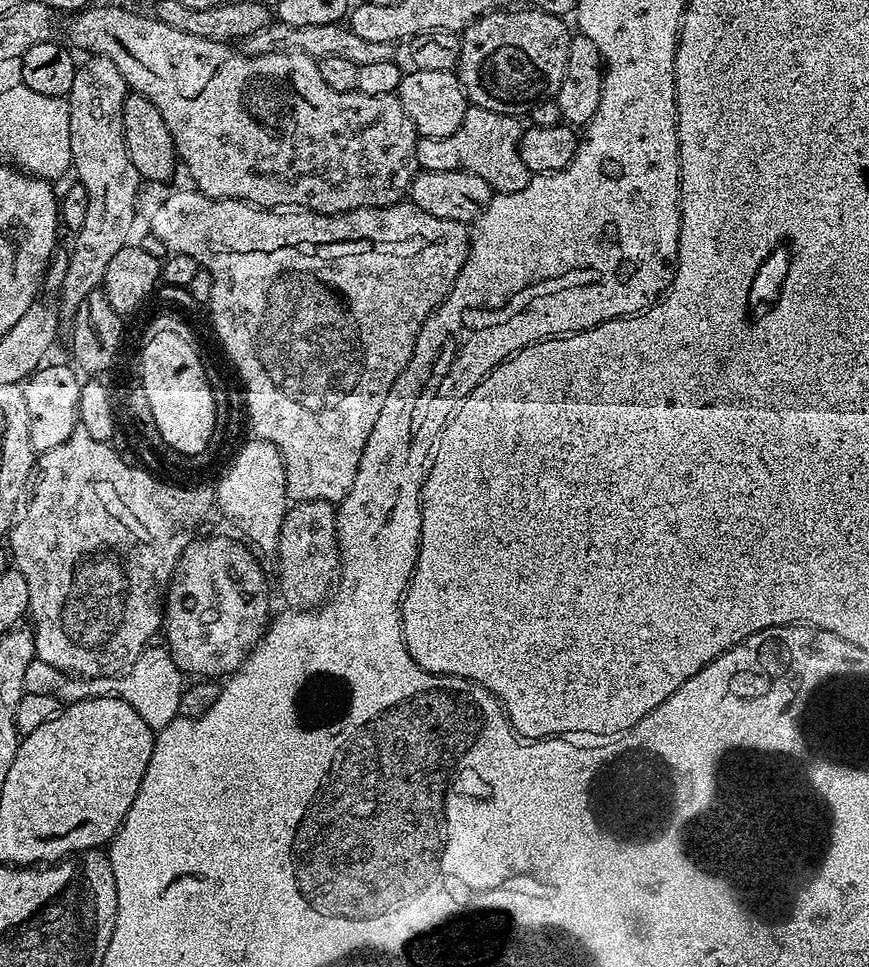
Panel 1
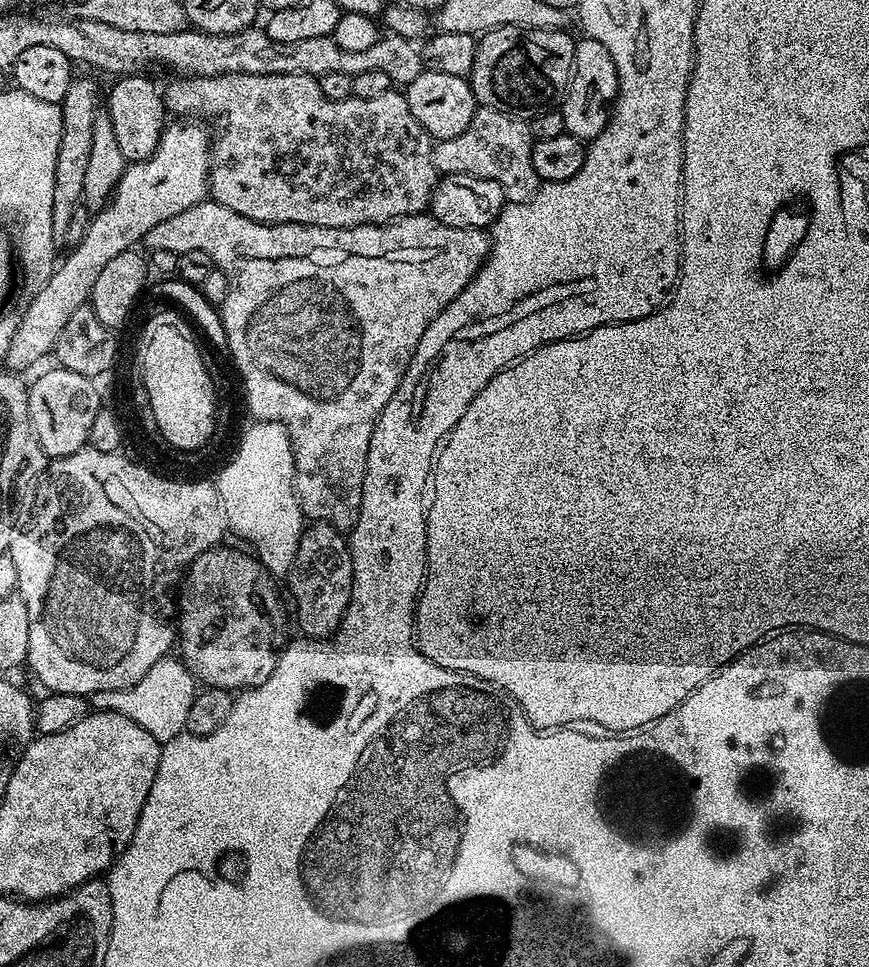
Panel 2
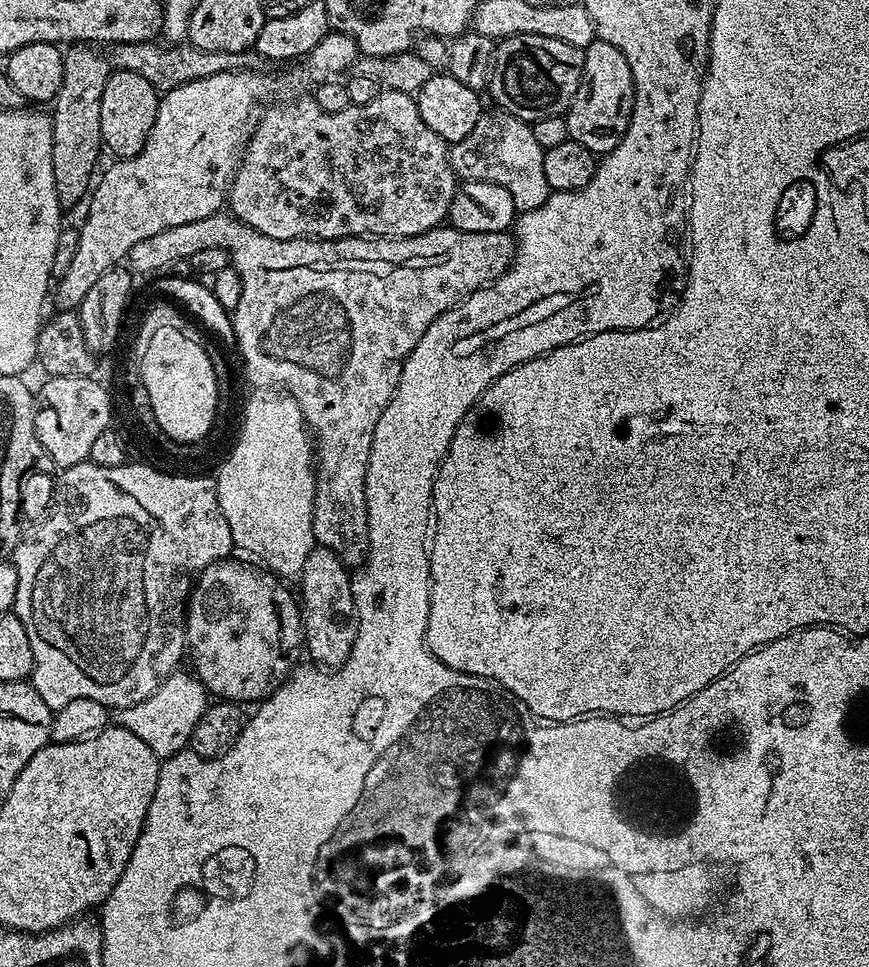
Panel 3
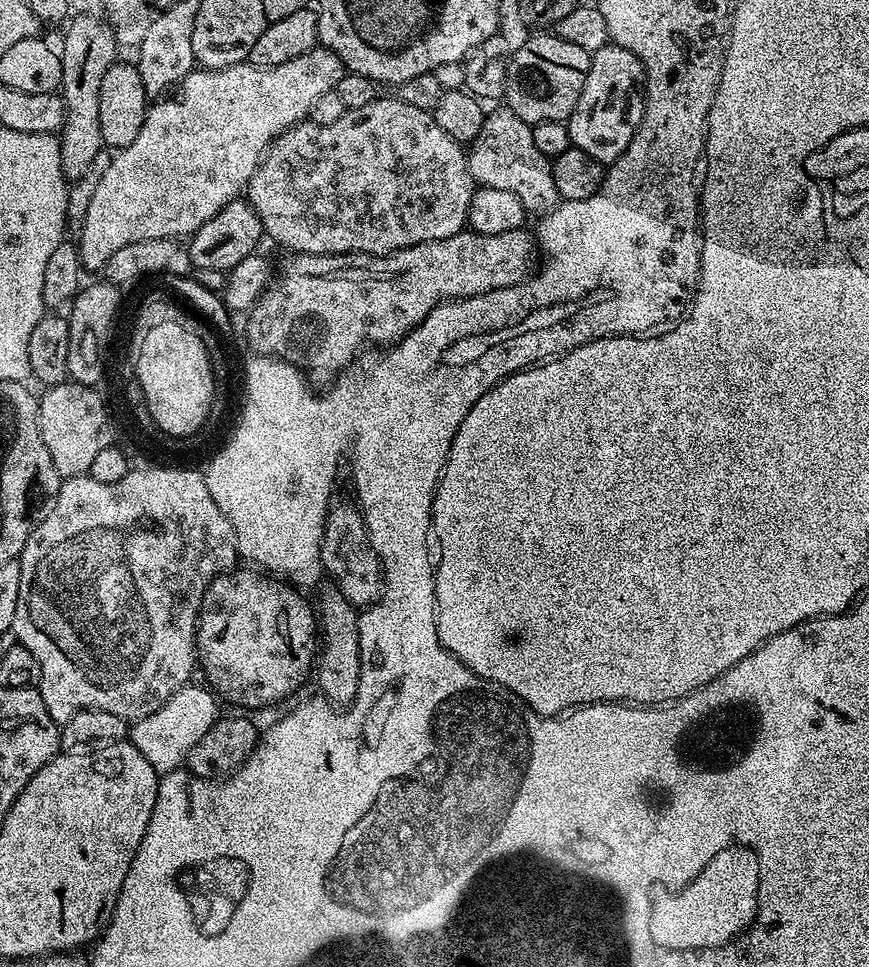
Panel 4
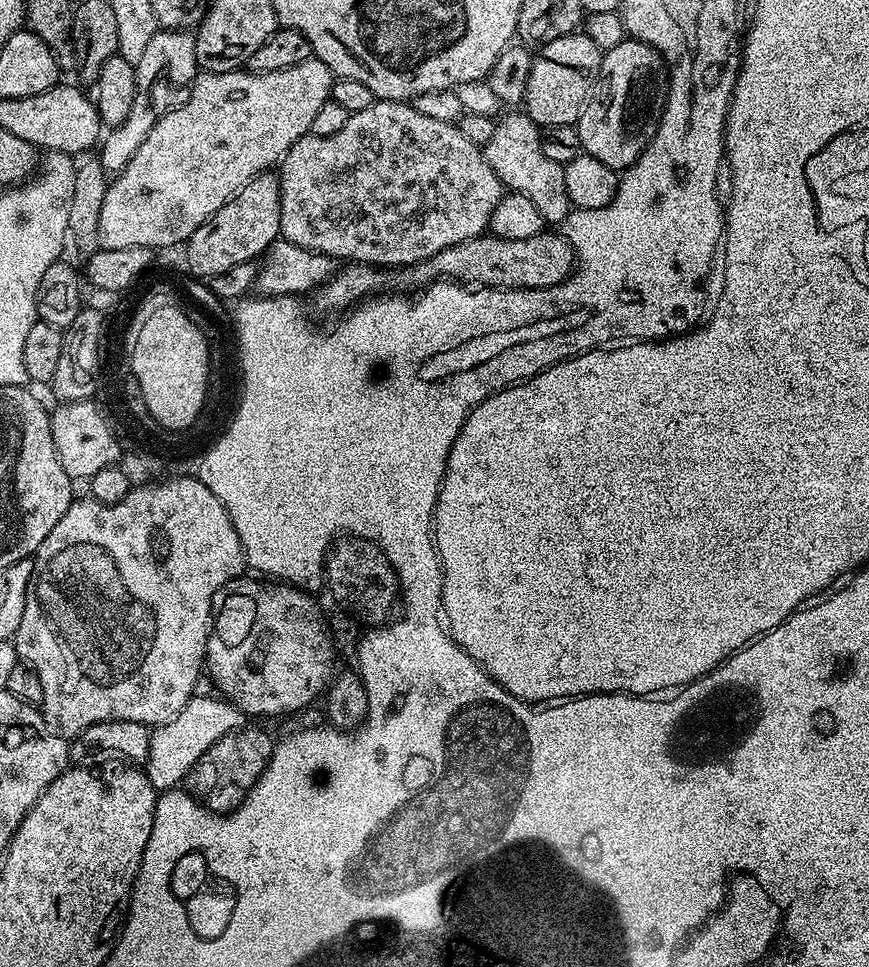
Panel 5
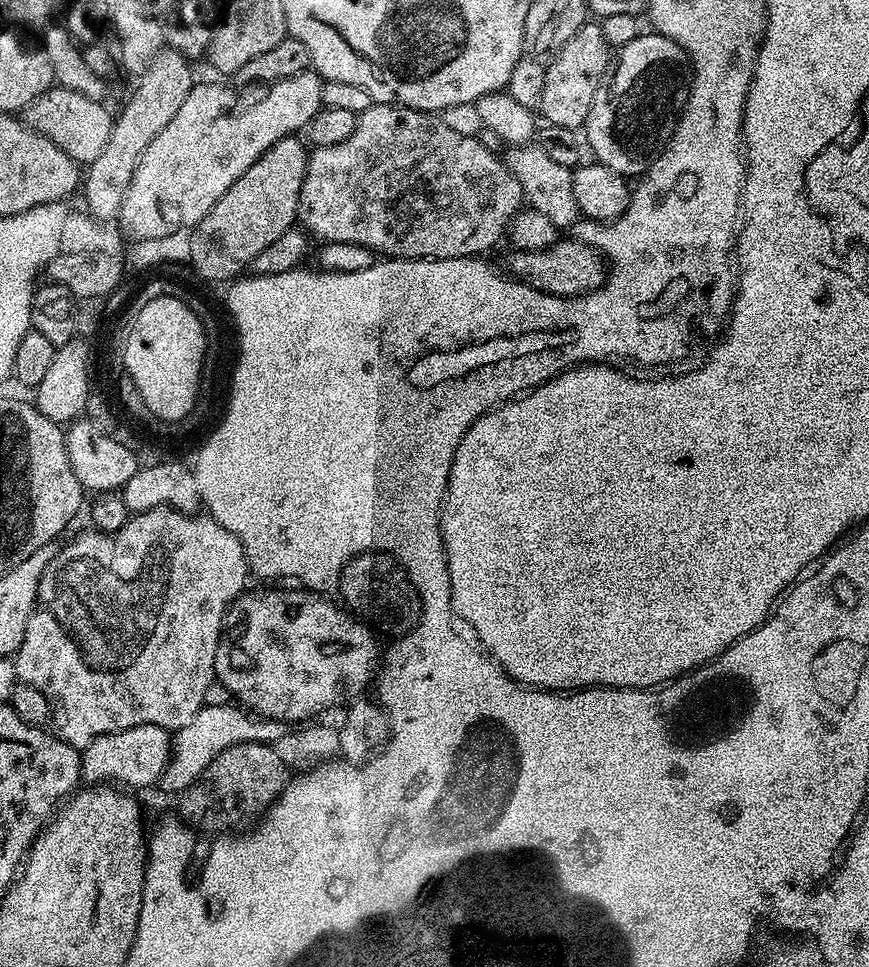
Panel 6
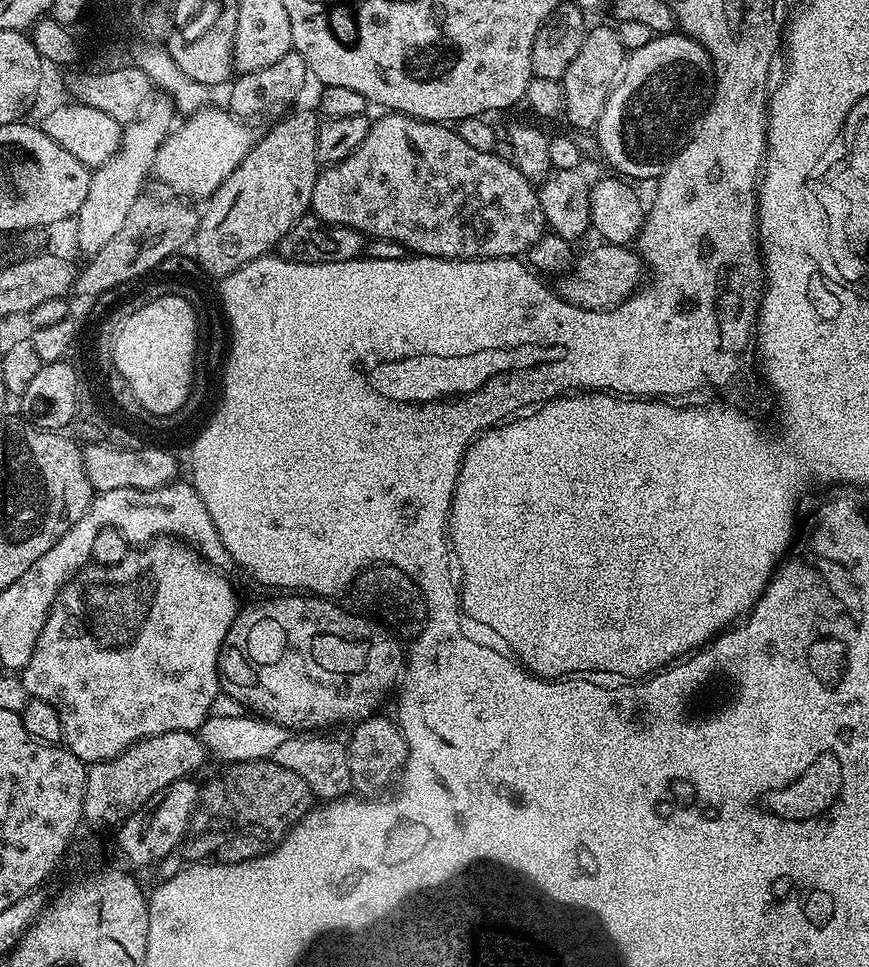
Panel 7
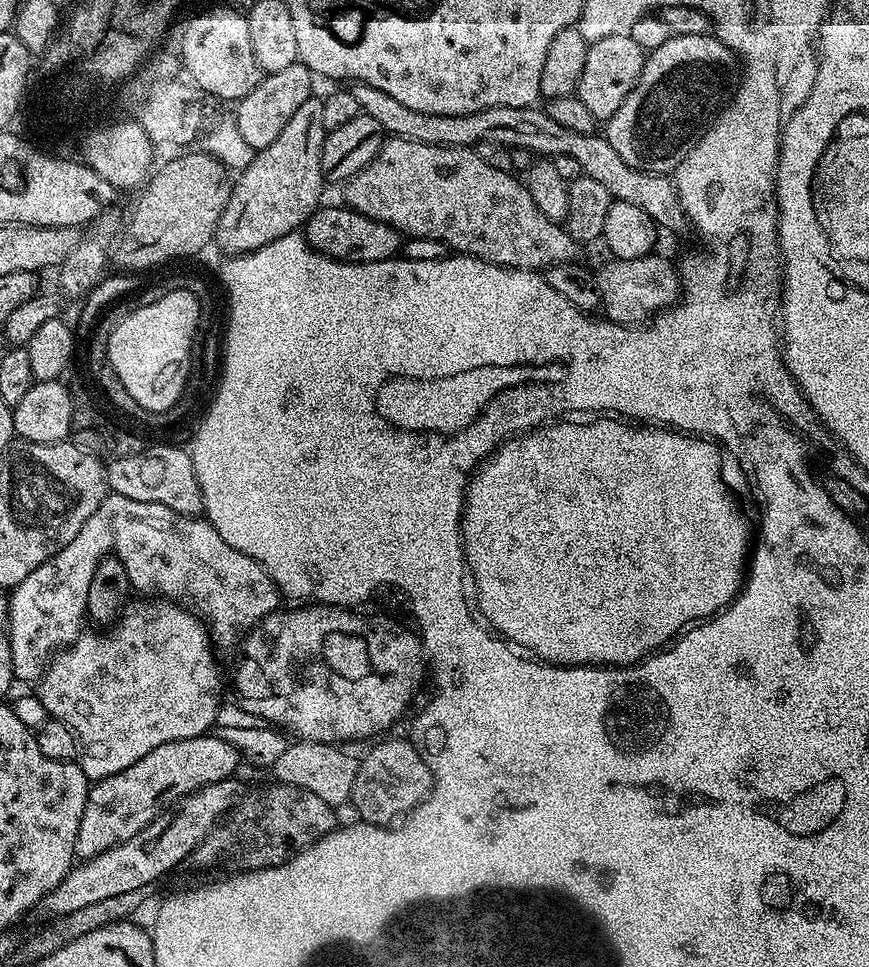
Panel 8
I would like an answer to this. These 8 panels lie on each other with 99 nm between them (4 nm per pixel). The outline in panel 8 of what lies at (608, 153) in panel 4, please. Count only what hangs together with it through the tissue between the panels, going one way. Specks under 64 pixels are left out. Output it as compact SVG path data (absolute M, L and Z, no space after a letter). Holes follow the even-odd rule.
M715 35L671 36L662 42L662 46L658 46L658 50L647 53L634 90L626 94L622 106L618 106L616 113L607 120L606 137L610 146L614 146L615 153L627 166L634 166L643 172L674 173L706 134L708 125L719 116L721 108L728 103L730 94L740 84L741 75L742 64L736 53L731 52Z

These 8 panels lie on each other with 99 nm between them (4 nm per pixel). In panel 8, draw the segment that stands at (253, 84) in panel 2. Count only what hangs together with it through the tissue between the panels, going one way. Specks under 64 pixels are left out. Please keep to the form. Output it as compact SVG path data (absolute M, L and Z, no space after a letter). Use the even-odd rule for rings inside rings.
M397 136L385 139L384 145L378 150L378 154L358 174L354 174L343 185L343 203L352 208L358 214L366 214L366 218L374 218L378 222L386 222L397 228L400 233L408 238L430 238L443 244L447 244L453 253L473 256L479 260L485 260L491 264L500 264L503 268L527 268L529 270L543 270L552 264L566 264L577 259L581 245L559 223L553 222L534 206L534 198L530 198L527 183L517 178L512 172L503 172L478 158L478 154L472 148L447 148L446 146L430 146L426 142L414 142Z

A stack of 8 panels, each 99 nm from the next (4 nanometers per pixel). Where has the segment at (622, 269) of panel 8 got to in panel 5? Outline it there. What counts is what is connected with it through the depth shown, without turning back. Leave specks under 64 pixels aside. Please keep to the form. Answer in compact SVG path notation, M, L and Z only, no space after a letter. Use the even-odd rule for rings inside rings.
M545 230L530 238L475 236L473 240L450 246L426 261L411 265L410 272L414 279L424 279L424 282L451 278L486 288L549 288L562 283L574 271L571 243L563 235L555 236L551 231Z

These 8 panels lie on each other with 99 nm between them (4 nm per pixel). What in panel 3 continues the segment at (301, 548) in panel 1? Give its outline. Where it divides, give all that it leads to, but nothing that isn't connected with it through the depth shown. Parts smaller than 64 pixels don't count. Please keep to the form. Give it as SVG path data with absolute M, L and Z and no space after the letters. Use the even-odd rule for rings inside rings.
M315 547L310 558L306 558L306 566L302 566L298 577L300 592L298 603L300 605L300 620L304 623L304 642L306 652L313 656L317 665L328 670L341 668L348 660L350 650L354 646L356 637L356 596L352 592L353 577L348 576L349 569L343 560L339 560L329 548Z

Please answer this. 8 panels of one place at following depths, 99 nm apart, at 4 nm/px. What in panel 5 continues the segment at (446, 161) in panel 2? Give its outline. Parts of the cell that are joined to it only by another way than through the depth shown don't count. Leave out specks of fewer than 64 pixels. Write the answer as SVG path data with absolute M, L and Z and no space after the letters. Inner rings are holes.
M512 110L509 116L501 115L496 120L494 134L490 134L490 142L482 145L482 151L490 170L498 174L505 189L526 194L534 206L544 215L545 221L552 226L563 225L570 211L568 195L566 194L566 178L564 165L550 162L542 151L540 141L541 129L527 114L520 110Z

